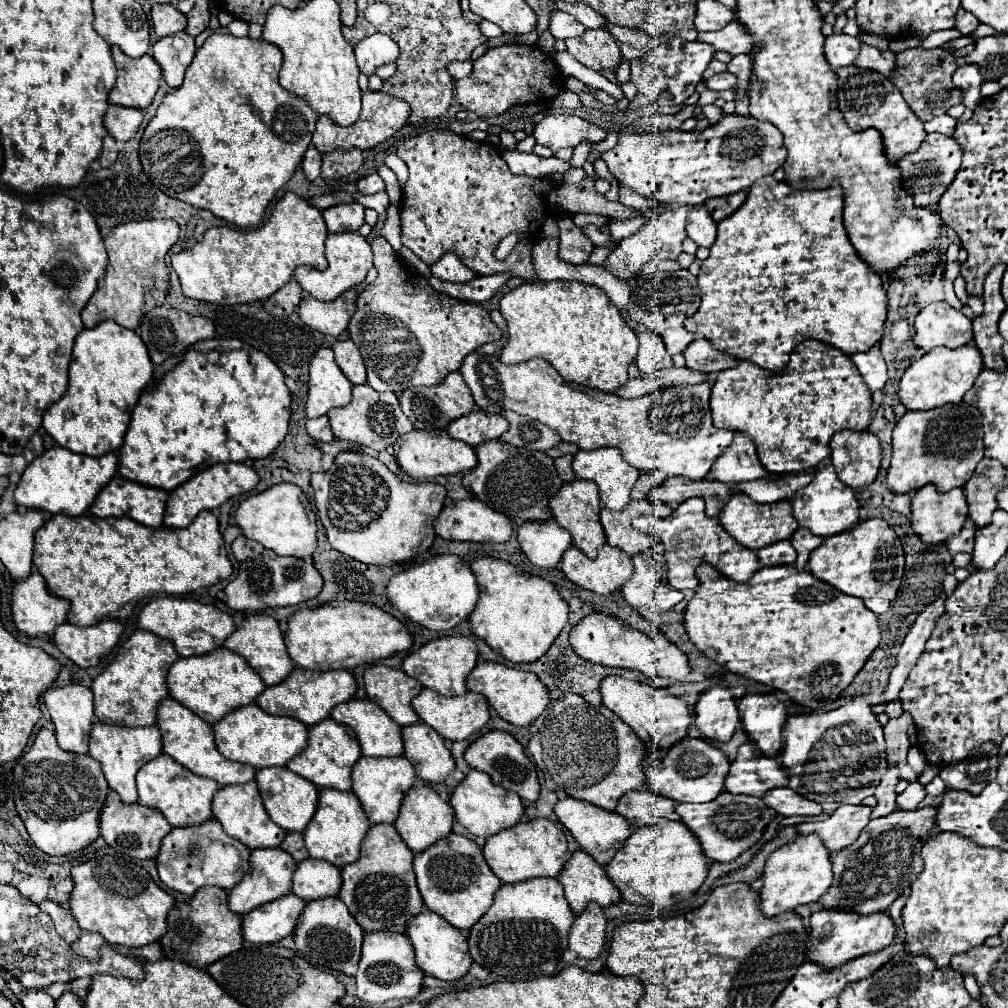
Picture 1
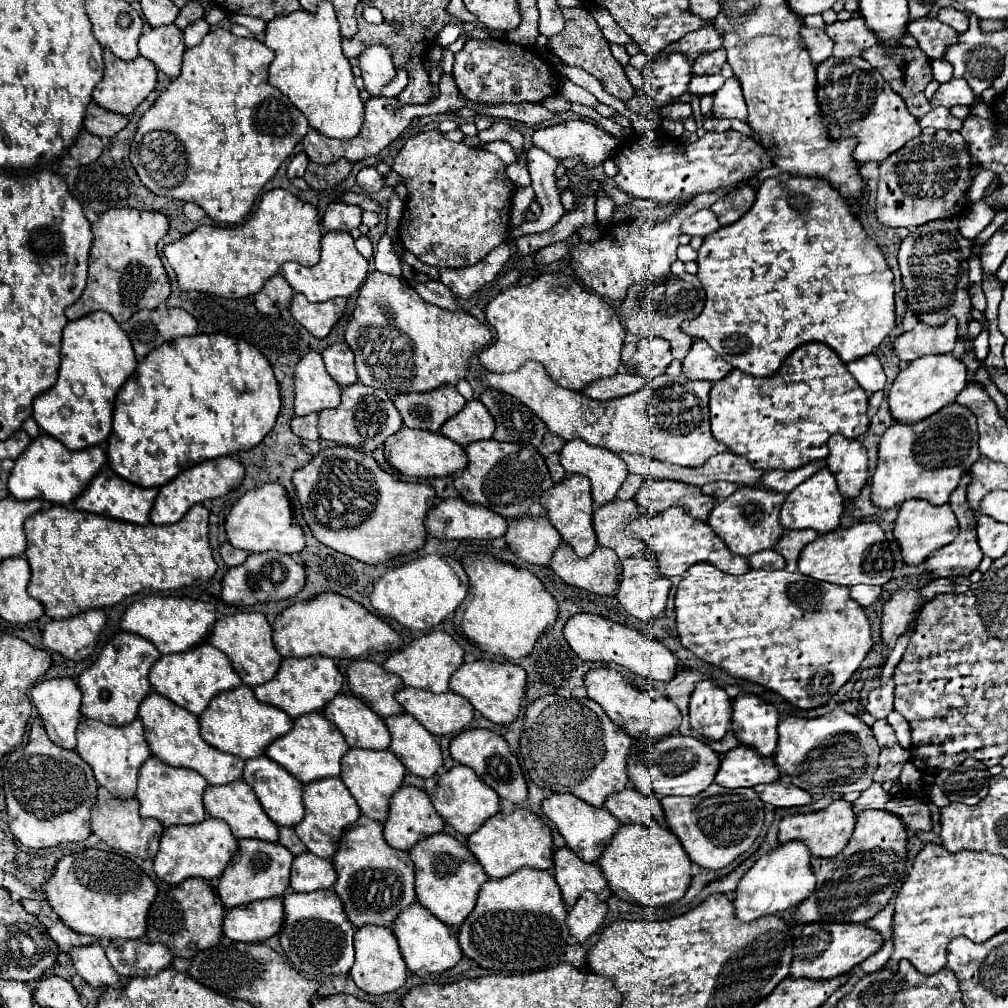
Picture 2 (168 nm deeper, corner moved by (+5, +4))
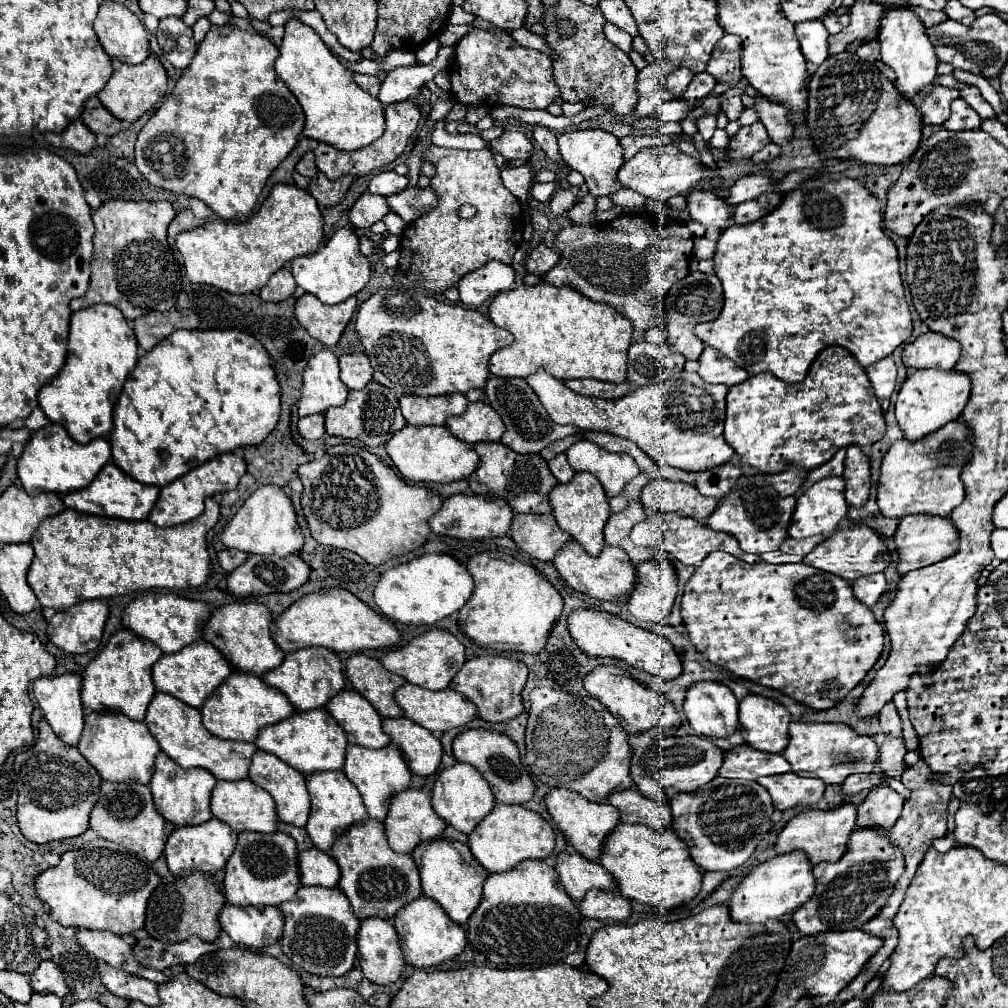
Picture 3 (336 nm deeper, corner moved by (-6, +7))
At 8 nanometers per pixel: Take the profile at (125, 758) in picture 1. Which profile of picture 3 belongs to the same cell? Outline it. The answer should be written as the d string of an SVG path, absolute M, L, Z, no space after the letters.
M90 712L84 718L84 732L76 748L98 770L102 780L140 784L150 782L154 774L154 760L160 752L156 738L152 738L144 722L134 722L120 712Z

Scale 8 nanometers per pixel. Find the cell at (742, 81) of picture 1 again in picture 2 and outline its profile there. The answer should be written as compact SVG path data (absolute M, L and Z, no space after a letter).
M737 75L729 77L725 81L725 85L715 93L715 103L713 103L713 113L717 117L737 117L737 119L743 119L745 121L745 99L743 99L743 93L741 93L741 85L739 85L739 79Z

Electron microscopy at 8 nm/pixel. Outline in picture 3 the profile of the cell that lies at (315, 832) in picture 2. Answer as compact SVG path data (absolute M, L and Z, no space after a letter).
M314 772L308 776L308 792L310 792L310 800L312 800L312 808L310 808L310 818L306 824L308 836L312 838L314 846L328 852L334 844L334 840L352 824L360 822L360 820L368 820L368 814L364 810L360 792L356 788L350 786L348 778L340 772Z

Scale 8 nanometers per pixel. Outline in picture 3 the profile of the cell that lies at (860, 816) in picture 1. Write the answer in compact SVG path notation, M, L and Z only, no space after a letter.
M842 804L834 810L806 810L796 814L784 830L778 834L778 840L774 844L776 854L788 854L794 850L806 852L808 860L812 864L818 862L838 862L846 850L848 838L856 828L856 806L854 804Z

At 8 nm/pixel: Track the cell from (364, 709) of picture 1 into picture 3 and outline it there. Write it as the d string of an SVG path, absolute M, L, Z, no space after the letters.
M342 690L328 700L326 708L346 732L348 744L366 748L384 748L390 744L390 738L382 732L380 714L358 692Z

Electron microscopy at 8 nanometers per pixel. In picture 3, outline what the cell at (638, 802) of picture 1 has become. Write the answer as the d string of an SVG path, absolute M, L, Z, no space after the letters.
M628 788L622 792L614 792L608 802L618 808L620 820L630 824L644 824L654 830L666 830L672 824L672 814L668 806L660 806L642 794L636 788Z

